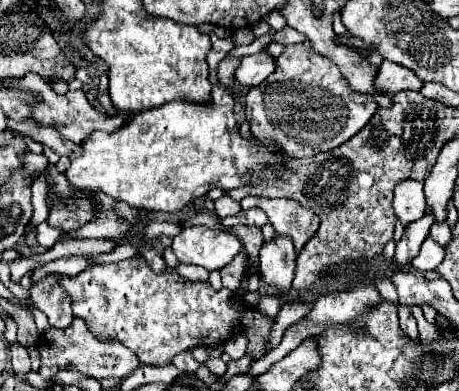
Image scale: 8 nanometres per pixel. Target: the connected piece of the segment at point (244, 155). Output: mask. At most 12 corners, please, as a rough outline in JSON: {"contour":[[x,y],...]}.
{"contour":[[233,94],[169,102],[95,132],[67,180],[137,210],[279,180]]}

